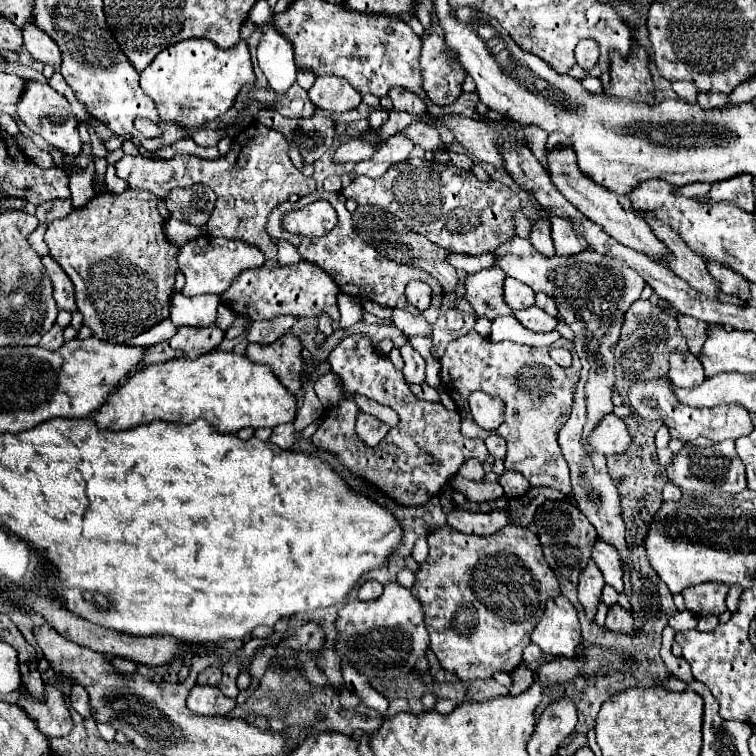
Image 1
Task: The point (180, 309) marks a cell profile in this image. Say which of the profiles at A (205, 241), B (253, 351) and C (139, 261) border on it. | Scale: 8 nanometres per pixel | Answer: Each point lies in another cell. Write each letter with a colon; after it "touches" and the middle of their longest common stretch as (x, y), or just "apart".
A: touches (198, 294)
B: apart
C: touches (169, 307)

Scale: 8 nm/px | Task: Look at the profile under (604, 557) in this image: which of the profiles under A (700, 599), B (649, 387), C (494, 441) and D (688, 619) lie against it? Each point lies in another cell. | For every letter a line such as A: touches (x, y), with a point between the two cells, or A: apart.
A: apart
B: apart
C: apart
D: apart

